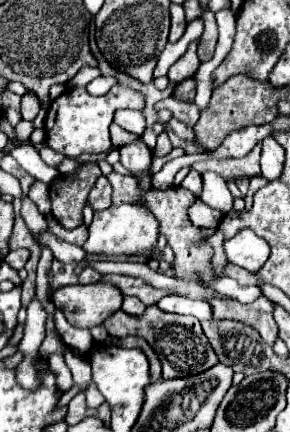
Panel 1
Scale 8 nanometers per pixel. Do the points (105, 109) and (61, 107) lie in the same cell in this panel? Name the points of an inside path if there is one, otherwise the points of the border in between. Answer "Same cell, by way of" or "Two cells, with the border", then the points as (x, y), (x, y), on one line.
Same cell, by way of (95, 109)

